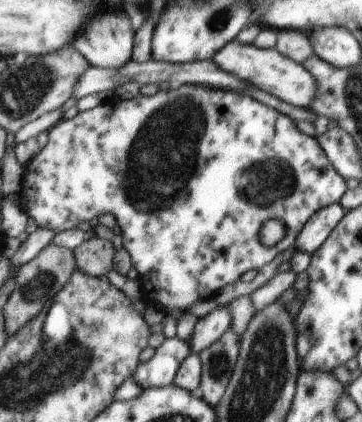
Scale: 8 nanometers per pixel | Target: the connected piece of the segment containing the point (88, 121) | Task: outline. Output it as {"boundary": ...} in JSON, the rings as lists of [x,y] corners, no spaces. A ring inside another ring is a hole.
{"boundary":[[[182,85],[177,89],[160,91],[151,96],[136,96],[128,100],[118,100],[118,105],[103,102],[91,109],[78,111],[70,120],[60,120],[47,131],[47,144],[38,151],[23,167],[21,178],[22,188],[18,194],[24,213],[33,220],[37,226],[46,227],[59,233],[63,230],[74,229],[76,224],[88,221],[98,214],[112,214],[119,226],[122,237],[122,247],[128,256],[132,268],[136,270],[140,290],[141,302],[154,304],[162,311],[187,311],[195,302],[208,300],[215,294],[224,294],[224,290],[232,290],[244,282],[244,274],[248,270],[260,270],[275,256],[294,246],[295,238],[300,234],[305,223],[318,210],[332,203],[339,202],[339,198],[346,192],[345,179],[331,165],[331,161],[324,154],[322,147],[310,138],[294,130],[294,124],[287,115],[274,112],[274,109],[253,100],[252,98],[237,94],[234,91],[225,91],[204,87],[200,85]],[[276,218],[284,224],[285,236],[274,244],[264,246],[258,241],[258,229],[263,222]]]}

